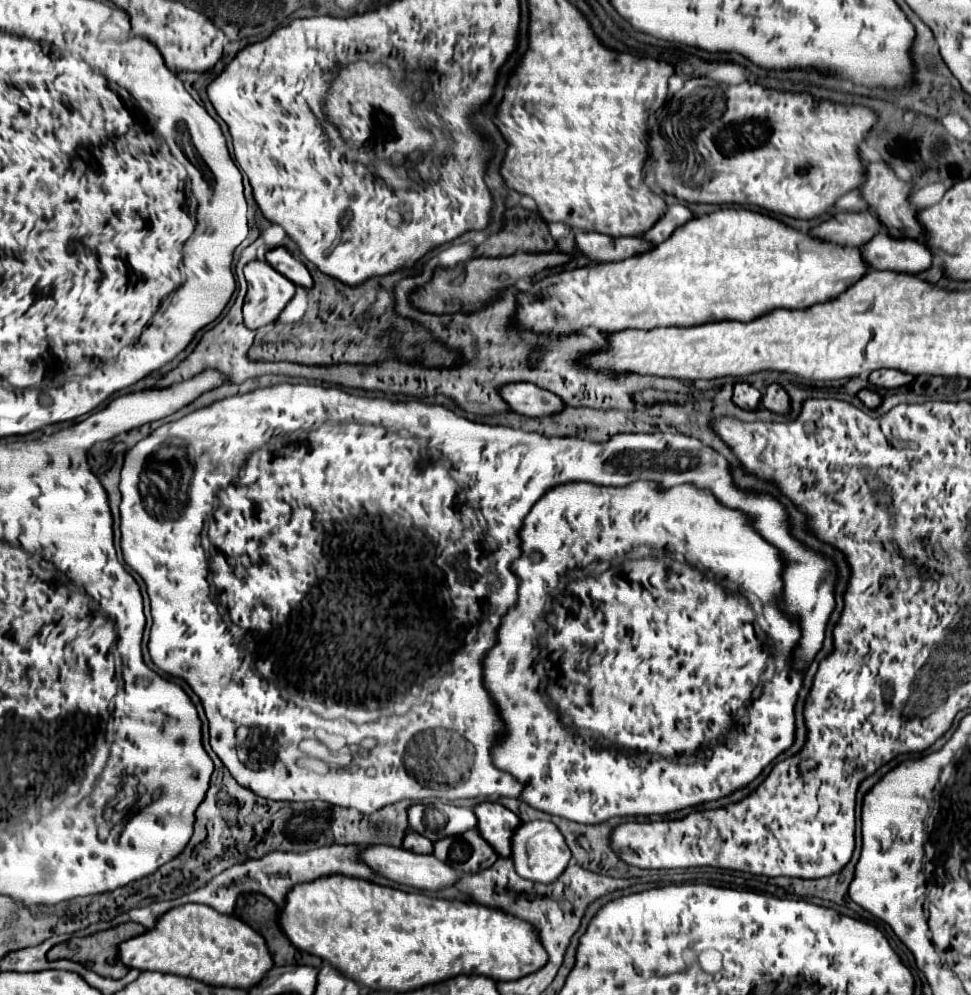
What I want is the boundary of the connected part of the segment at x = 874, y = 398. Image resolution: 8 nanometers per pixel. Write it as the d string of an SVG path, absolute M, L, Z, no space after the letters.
M862 388L862 390L858 392L858 398L860 398L860 402L862 402L864 406L868 406L870 410L874 410L874 408L880 406L880 396L878 396L874 390L870 390L870 388Z

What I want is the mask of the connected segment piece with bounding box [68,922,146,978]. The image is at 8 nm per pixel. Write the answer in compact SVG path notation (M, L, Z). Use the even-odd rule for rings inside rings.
M136 922L120 924L112 930L100 932L96 936L78 938L76 948L70 948L68 954L72 960L90 966L92 972L106 976L106 978L122 978L128 974L130 968L126 968L122 962L118 962L118 946L138 934L144 934L146 928ZM102 936L102 938L100 938ZM90 952L90 960L88 960Z

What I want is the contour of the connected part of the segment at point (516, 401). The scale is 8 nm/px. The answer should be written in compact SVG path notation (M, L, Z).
M508 382L500 386L500 396L514 412L524 416L550 416L564 406L556 394L532 382Z

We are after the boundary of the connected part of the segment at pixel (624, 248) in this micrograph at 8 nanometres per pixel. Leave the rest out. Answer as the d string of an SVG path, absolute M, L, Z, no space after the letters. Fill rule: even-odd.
M598 232L590 234L578 234L576 244L582 254L596 262L622 262L626 258L632 258L636 254L646 254L654 248L652 242L646 242L642 238L618 237L610 238Z

